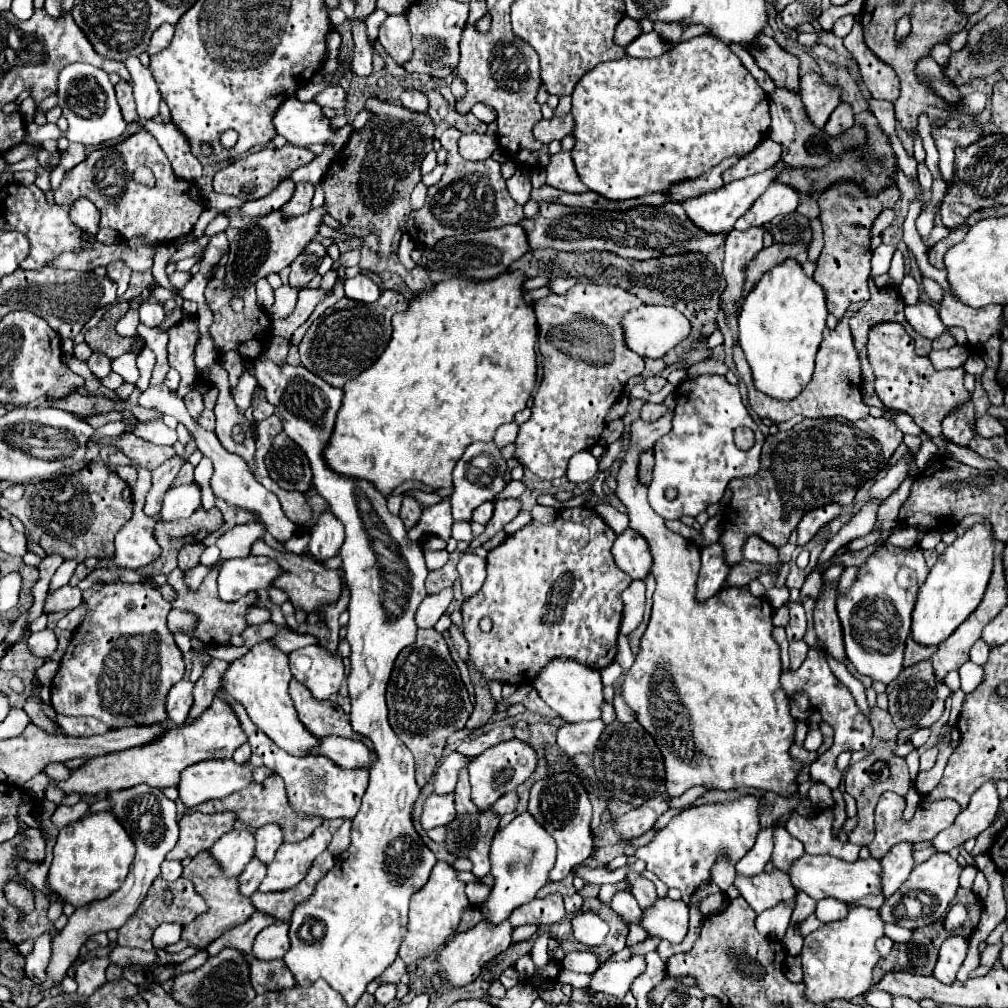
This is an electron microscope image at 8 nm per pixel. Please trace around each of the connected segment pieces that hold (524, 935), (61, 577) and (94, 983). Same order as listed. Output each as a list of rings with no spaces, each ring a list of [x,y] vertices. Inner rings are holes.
[[[527,924],[527,926],[519,926],[513,930],[513,942],[525,942],[531,940],[531,936],[537,932],[535,924]]]
[[[77,558],[65,560],[65,562],[63,562],[63,564],[57,568],[55,576],[51,578],[51,590],[55,590],[55,588],[59,588],[59,586],[69,584],[69,580],[71,580],[71,576],[73,576],[79,562],[81,562],[81,560],[77,560]]]
[[[103,956],[103,958],[87,958],[75,972],[75,980],[79,984],[79,994],[81,996],[87,996],[87,994],[93,994],[99,986],[103,986],[107,982],[105,978],[105,970],[107,966],[111,964],[109,956]]]

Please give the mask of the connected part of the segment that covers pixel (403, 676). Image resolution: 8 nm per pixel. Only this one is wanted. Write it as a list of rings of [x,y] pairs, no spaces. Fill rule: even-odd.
[[[433,628],[419,630],[417,642],[399,654],[387,684],[387,708],[391,728],[415,756],[417,784],[425,786],[435,770],[435,764],[443,756],[447,736],[463,728],[473,712],[473,704],[459,676],[459,668],[449,656],[443,636]]]

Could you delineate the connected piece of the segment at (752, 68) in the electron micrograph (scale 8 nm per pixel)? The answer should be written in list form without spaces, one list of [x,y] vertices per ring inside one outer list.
[[[729,46],[729,50],[731,50],[735,56],[739,56],[739,60],[743,62],[743,66],[747,66],[747,70],[753,74],[753,78],[757,78],[757,84],[759,84],[767,94],[771,94],[775,82],[755,64],[755,60],[749,56],[749,52],[741,50],[741,46]]]

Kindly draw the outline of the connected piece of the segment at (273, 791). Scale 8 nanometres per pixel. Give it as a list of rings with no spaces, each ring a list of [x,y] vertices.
[[[273,774],[269,778],[265,778],[263,782],[251,782],[247,788],[243,788],[241,792],[235,792],[227,798],[221,798],[221,800],[209,800],[201,806],[197,806],[195,810],[199,812],[207,812],[207,814],[213,814],[213,812],[235,812],[237,814],[237,820],[243,822],[245,826],[249,828],[261,828],[265,824],[279,824],[283,834],[285,834],[285,842],[301,842],[307,838],[307,832],[313,832],[313,828],[321,826],[323,820],[315,820],[315,822],[305,822],[305,820],[299,820],[297,814],[293,814],[293,808],[289,806],[287,802],[287,792],[285,792],[285,784],[283,784],[283,778]]]

